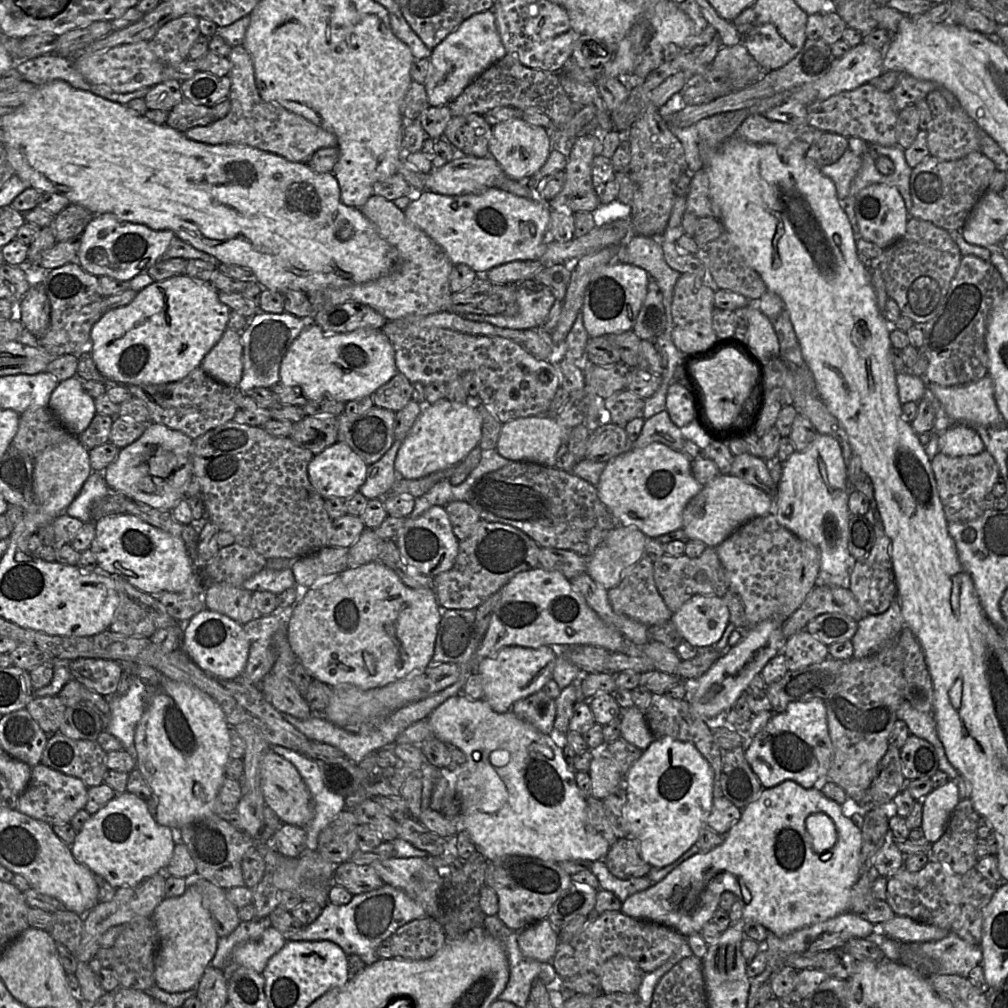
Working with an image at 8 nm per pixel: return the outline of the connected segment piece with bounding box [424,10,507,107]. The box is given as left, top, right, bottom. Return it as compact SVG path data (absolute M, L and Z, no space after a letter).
M493 10L474 14L463 21L432 50L431 71L424 82L430 106L449 105L478 75L506 54Z

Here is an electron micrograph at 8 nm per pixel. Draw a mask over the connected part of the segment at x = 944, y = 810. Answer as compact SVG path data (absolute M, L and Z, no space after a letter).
M957 778L934 788L926 795L923 800L921 828L929 843L936 842L943 835L959 801Z

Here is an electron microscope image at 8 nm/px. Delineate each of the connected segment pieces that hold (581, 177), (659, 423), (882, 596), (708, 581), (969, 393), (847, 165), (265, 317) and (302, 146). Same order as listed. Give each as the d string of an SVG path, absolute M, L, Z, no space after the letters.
M585 135L574 141L564 169L565 183L559 194L549 201L551 210L570 210L573 213L592 212L601 205L592 183L592 163L600 154L602 154L602 136Z
M667 411L646 419L639 437L630 444L628 450L643 448L653 442L662 443L676 451L683 449L683 435L680 428L671 421Z
M875 500L870 501L870 508L875 510L875 542L869 554L856 560L850 572L849 590L859 606L869 615L885 612L897 598L896 579L891 558L891 541L887 536Z
M707 547L697 558L689 558L685 554L672 557L664 554L653 562L653 575L656 588L671 613L695 595L724 597L729 591L729 580L715 547Z
M989 375L959 387L942 387L928 383L928 390L939 400L955 425L1005 426L996 404L993 380Z
M848 148L837 162L820 168L821 172L833 181L839 202L848 196L851 182L861 165L861 157Z
M258 311L250 319L248 327L241 332L243 346L243 375L238 387L246 392L255 387L270 388L280 382L281 361L291 343L309 325L312 319L298 318L290 313L280 314Z
M244 45L233 47L227 58L232 64L228 75L231 80L228 96L230 110L222 119L185 131L184 135L189 140L211 145L247 145L298 163L308 163L319 149L337 147L337 137L333 133L281 106L265 102L260 97L255 82L253 59Z

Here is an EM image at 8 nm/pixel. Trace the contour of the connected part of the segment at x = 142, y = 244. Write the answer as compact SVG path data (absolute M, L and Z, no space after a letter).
M111 213L95 215L81 234L76 262L85 272L96 277L130 281L159 261L174 237L176 235L172 230L154 230L145 224L122 220Z

